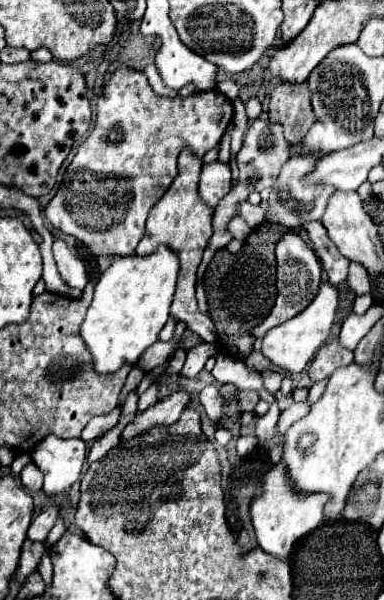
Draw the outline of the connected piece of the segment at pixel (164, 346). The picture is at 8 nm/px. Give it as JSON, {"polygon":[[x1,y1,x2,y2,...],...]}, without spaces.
{"polygon":[[177,324,177,328,175,328,175,338,173,338,171,342,155,342,155,346,149,346,149,348,139,356,137,366,139,366,141,370,149,372,149,370,153,370,153,368,165,364,167,358,169,358,169,354,171,354,171,350,177,346,177,342,179,342,179,338,181,338,181,334,183,334,185,328,187,328,185,324]]}

